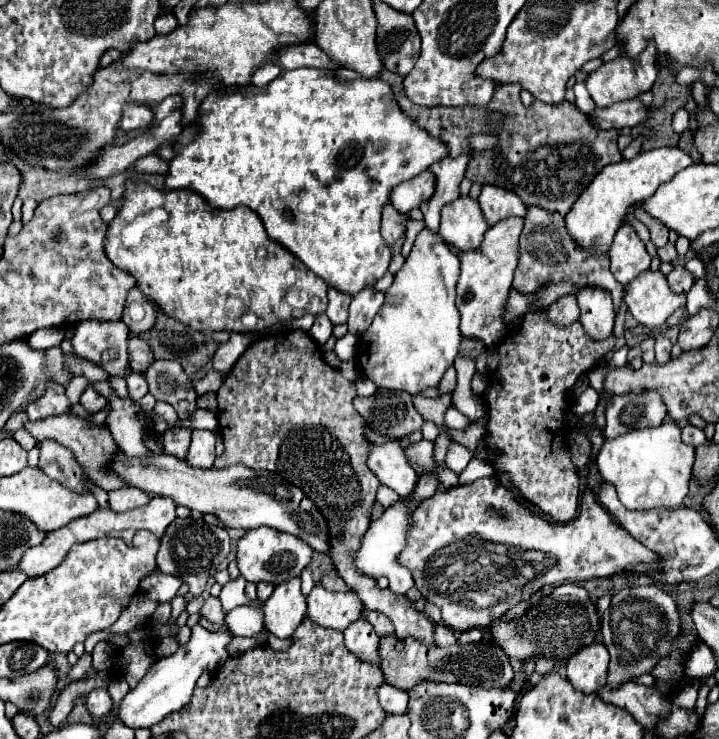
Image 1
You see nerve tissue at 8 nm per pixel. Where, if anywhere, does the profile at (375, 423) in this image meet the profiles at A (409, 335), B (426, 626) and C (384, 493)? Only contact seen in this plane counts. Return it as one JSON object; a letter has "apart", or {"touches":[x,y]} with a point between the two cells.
{"A":{"touches":[395,389]},"B":{"touches":[358,411]},"C":"apart"}

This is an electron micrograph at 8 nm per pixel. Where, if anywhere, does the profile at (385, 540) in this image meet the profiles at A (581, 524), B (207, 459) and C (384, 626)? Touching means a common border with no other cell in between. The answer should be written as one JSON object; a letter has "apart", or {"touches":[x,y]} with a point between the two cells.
{"A":{"touches":[402,549]},"B":"apart","C":"apart"}

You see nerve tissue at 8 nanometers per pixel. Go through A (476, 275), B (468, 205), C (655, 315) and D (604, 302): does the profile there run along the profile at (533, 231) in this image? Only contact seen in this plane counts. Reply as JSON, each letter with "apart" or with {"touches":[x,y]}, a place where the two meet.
{"A":{"touches":[517,252]},"B":"apart","C":{"touches":[623,294]},"D":{"touches":[607,290]}}

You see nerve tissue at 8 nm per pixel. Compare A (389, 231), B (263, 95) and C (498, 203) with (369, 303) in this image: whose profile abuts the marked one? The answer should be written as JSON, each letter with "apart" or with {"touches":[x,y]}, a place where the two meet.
{"A":"apart","B":{"touches":[363,290]},"C":"apart"}

